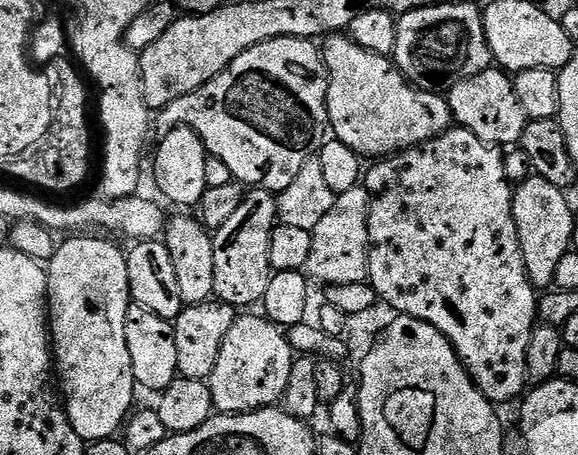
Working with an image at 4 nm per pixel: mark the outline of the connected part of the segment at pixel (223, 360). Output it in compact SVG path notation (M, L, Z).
M263 315L237 316L226 343L222 343L222 351L218 351L218 363L214 363L214 371L207 379L213 410L220 415L235 415L275 406L287 391L293 360L287 332L281 326Z

